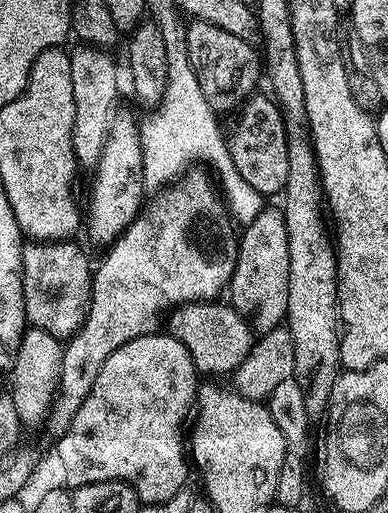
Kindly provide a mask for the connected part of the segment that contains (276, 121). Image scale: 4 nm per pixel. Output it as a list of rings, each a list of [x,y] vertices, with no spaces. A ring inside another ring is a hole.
[[[261,93],[252,94],[240,104],[241,113],[235,119],[235,125],[226,138],[227,150],[234,167],[249,187],[264,197],[280,194],[288,183],[289,157],[287,155],[287,128],[283,112],[270,97]]]

